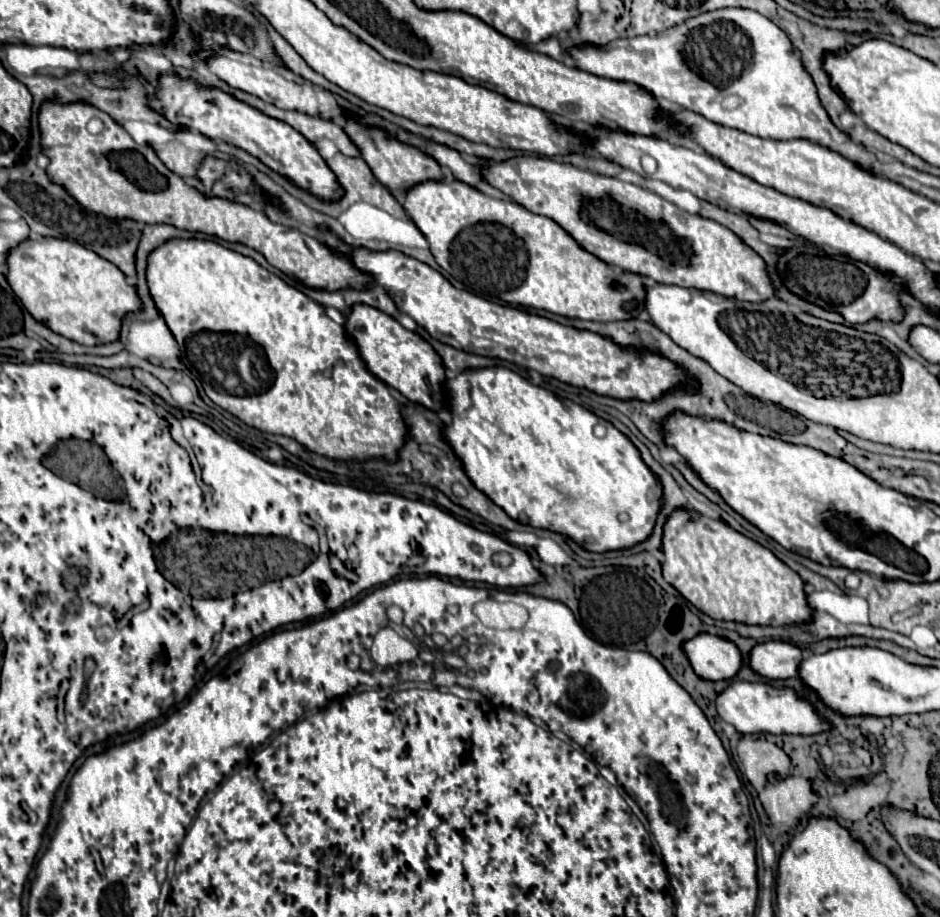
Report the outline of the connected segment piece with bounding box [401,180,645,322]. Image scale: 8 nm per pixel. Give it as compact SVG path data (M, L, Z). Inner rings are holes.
M425 180L425 182L419 182L411 188L405 190L403 198L401 198L401 206L403 210L407 212L409 220L415 222L415 226L421 230L421 234L425 236L427 244L429 244L429 250L435 258L435 262L445 270L449 272L455 280L459 280L467 290L471 290L473 294L481 296L481 298L491 298L491 300L501 300L505 304L511 304L511 306L521 306L521 308L533 308L533 310L547 310L551 314L557 314L557 316L563 316L563 318L571 318L571 320L599 320L599 322L609 322L609 320L627 320L627 318L635 318L637 312L641 310L643 306L643 282L639 276L635 274L613 274L609 270L609 266L601 260L597 260L593 254L585 252L581 246L577 246L577 242L557 224L553 222L551 218L545 218L545 216L539 216L539 214L533 214L529 212L527 208L523 208L521 204L509 200L509 198L493 198L493 196L487 196L483 194L481 190L465 184L465 182L457 182L457 180ZM613 282L621 282L625 286L625 290L615 290L613 288Z

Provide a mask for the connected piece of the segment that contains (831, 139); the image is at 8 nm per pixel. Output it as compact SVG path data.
M721 8L715 12L705 12L695 16L681 26L675 26L659 36L635 36L635 38L617 38L605 46L581 44L571 46L565 50L575 62L575 68L591 72L595 76L603 76L617 82L631 82L647 90L659 102L669 102L673 106L681 106L685 110L693 110L705 116L711 122L759 136L759 138L775 138L775 140L791 140L791 138L805 138L817 140L819 144L843 154L851 162L869 168L875 174L881 174L893 182L901 182L901 162L879 162L875 154L867 152L863 146L849 142L845 134L841 134L833 122L829 120L827 112L823 110L815 84L811 76L805 72L801 64L801 54L793 48L785 32L775 26L769 18L761 16L755 10L745 8Z

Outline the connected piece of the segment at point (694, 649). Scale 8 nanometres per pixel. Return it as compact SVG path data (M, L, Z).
M699 634L683 648L695 674L703 680L731 680L743 666L741 650L731 640L713 634Z

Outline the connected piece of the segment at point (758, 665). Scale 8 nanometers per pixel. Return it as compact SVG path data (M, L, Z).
M771 640L757 644L751 650L751 668L771 680L785 680L797 676L803 662L803 650L797 644Z

